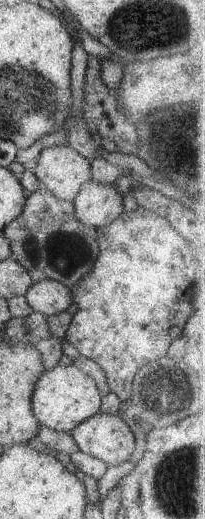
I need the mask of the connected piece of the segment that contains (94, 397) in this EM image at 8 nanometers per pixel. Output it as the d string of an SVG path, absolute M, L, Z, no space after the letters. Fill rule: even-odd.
M58 364L46 369L35 383L32 394L32 411L41 427L71 433L79 424L100 412L103 394L95 380L75 365Z

